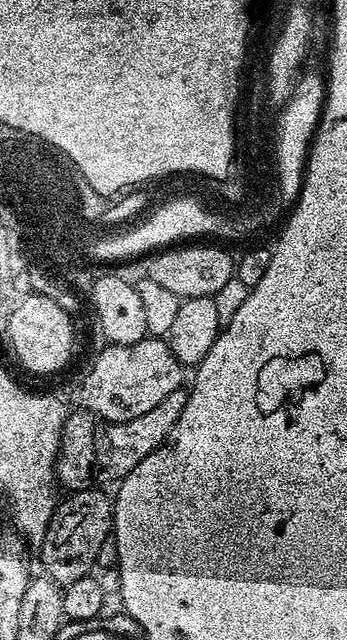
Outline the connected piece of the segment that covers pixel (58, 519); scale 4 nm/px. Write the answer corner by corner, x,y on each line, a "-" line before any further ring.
85,489
83,491
71,492
64,504
57,506
52,512
52,519
48,522
48,531
44,535
44,544
38,549
38,555
44,562
43,570
49,579
55,583
67,585
78,581
78,577
89,574
93,570
92,566
96,563
96,558
100,555
100,550
104,547
104,542
109,542
113,534
112,512
114,510
114,499
111,494
108,495
104,489

